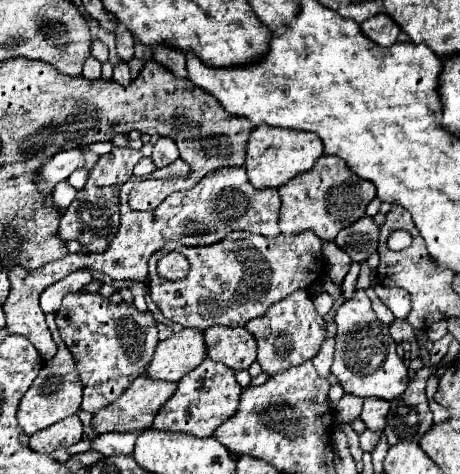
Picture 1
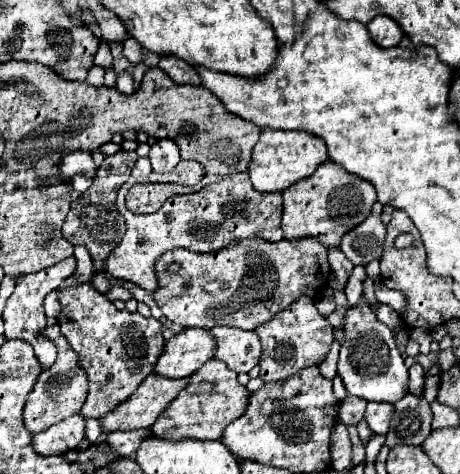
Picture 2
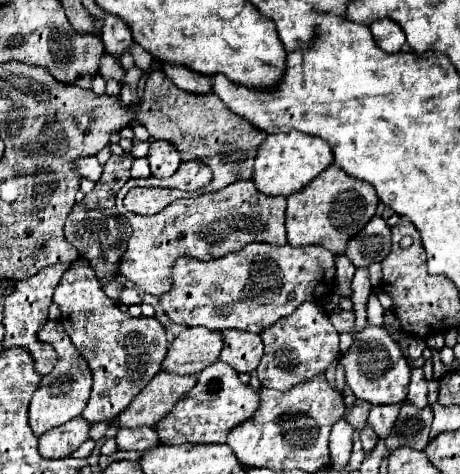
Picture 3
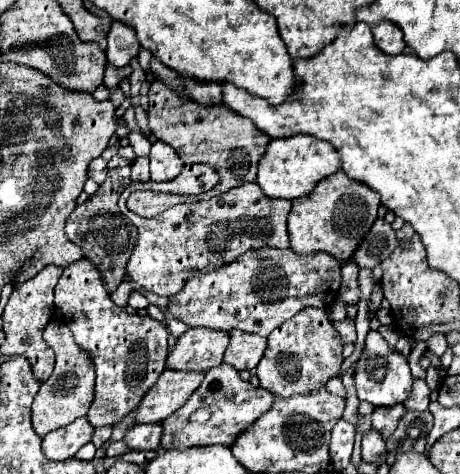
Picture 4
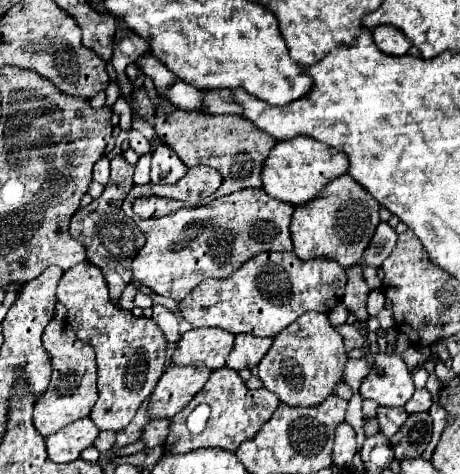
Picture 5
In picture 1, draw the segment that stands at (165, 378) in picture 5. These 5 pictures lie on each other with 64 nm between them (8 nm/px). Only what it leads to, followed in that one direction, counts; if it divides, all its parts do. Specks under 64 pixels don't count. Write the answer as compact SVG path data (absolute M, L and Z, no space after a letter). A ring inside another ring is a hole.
M140 376L124 390L124 394L114 404L108 404L106 408L102 408L100 412L96 412L92 416L92 428L96 430L96 434L104 434L104 432L120 432L120 434L142 432L142 430L152 426L152 420L154 420L156 412L172 396L174 390L176 390L174 382L160 382L160 380Z

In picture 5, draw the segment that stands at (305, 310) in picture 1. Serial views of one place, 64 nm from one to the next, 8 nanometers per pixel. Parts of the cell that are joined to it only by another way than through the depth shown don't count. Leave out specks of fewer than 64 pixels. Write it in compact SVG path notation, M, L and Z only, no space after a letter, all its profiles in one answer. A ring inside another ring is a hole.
M304 312L294 324L274 336L274 344L258 364L258 378L264 388L276 392L276 396L292 406L312 406L332 394L334 386L342 382L346 366L346 350L342 336L328 322L326 314Z

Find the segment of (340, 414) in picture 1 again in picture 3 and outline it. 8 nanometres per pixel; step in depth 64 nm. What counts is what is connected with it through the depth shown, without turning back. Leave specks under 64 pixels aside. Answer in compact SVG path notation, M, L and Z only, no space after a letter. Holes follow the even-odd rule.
M356 400L354 406L348 408L348 412L344 412L344 418L350 426L354 426L356 430L362 430L364 424L366 424L366 418L368 418L368 408L370 404L364 402L364 400Z

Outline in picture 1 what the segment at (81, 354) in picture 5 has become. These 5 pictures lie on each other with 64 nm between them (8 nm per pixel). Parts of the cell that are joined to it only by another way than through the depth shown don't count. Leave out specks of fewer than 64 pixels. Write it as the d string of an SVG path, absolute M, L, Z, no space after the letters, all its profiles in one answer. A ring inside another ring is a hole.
M54 314L46 316L46 324L50 328L52 338L58 344L58 352L52 360L48 360L44 364L44 368L40 370L40 374L36 376L36 380L32 382L32 386L26 390L26 394L20 400L16 418L18 418L18 426L28 436L38 432L38 430L48 428L50 424L56 424L56 422L72 416L80 408L80 402L82 402L82 384L80 384L80 378L76 374L76 368L74 368L74 358L58 334L58 328L54 324Z

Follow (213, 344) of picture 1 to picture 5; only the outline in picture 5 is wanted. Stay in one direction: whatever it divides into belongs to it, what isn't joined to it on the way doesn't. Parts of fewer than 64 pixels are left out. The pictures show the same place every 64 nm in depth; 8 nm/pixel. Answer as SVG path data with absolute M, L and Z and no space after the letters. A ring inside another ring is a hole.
M236 334L234 348L226 358L226 366L232 370L256 368L264 358L268 348L272 346L272 338L256 338L252 334Z

